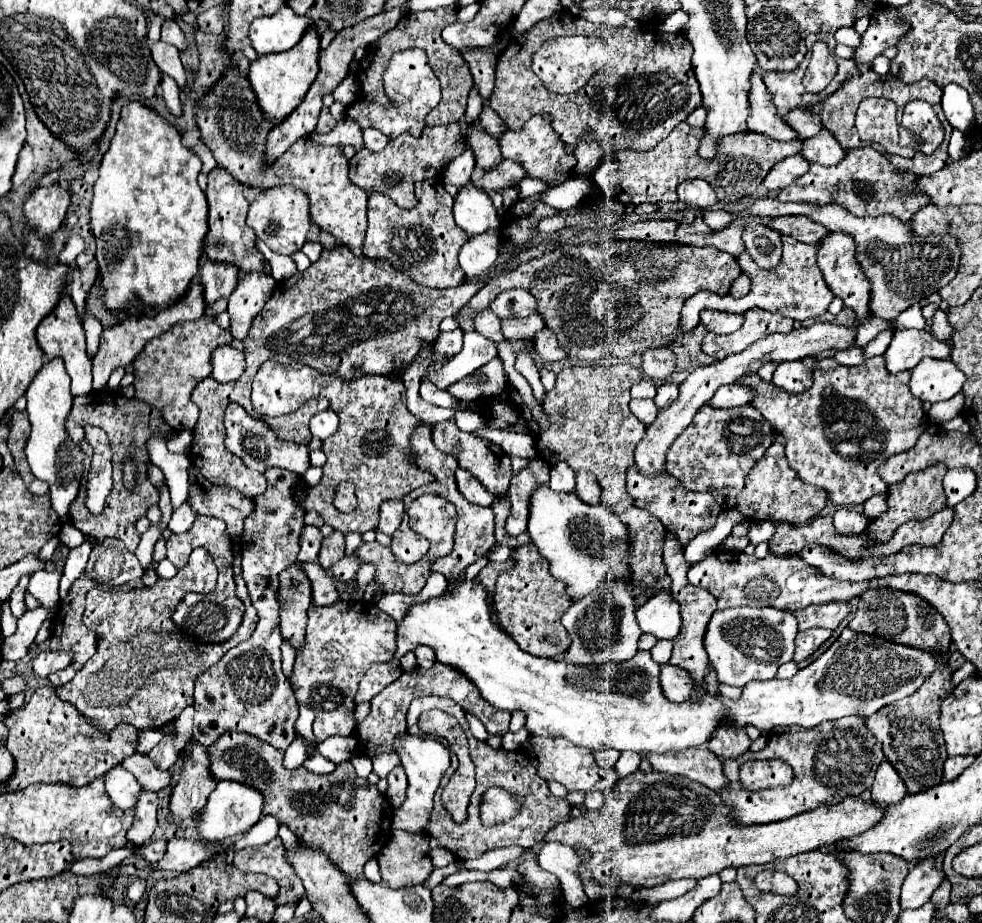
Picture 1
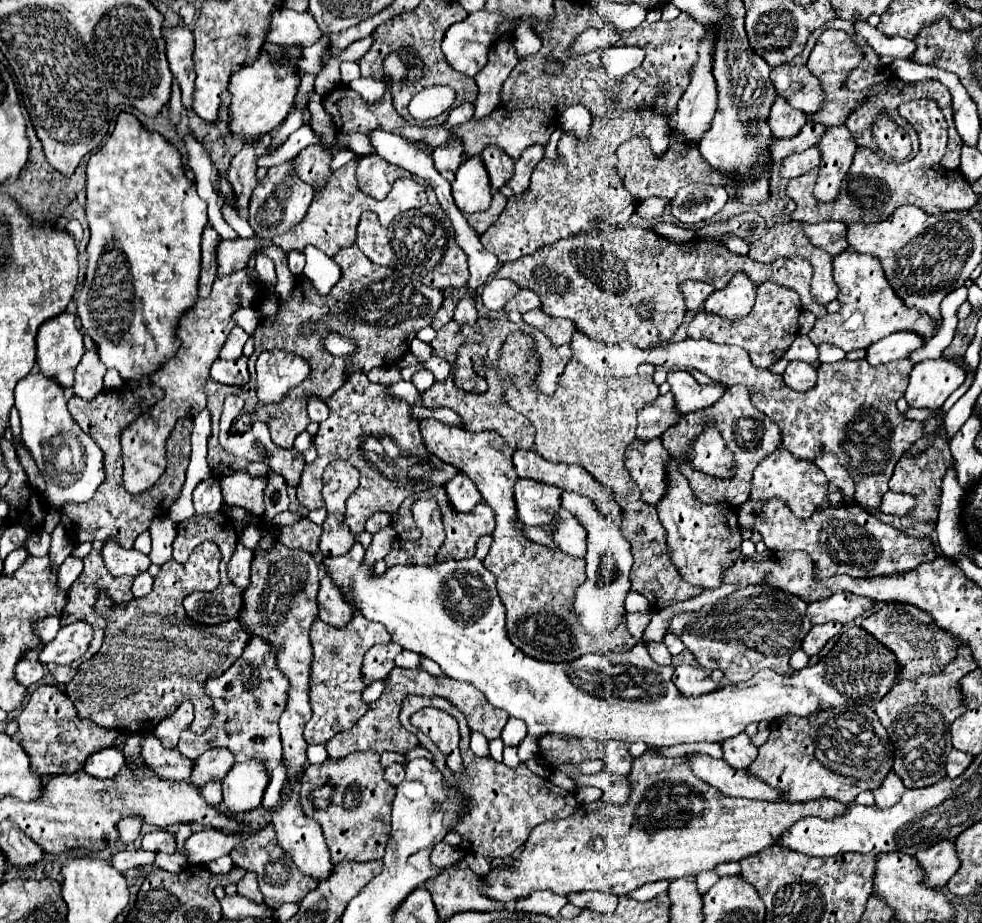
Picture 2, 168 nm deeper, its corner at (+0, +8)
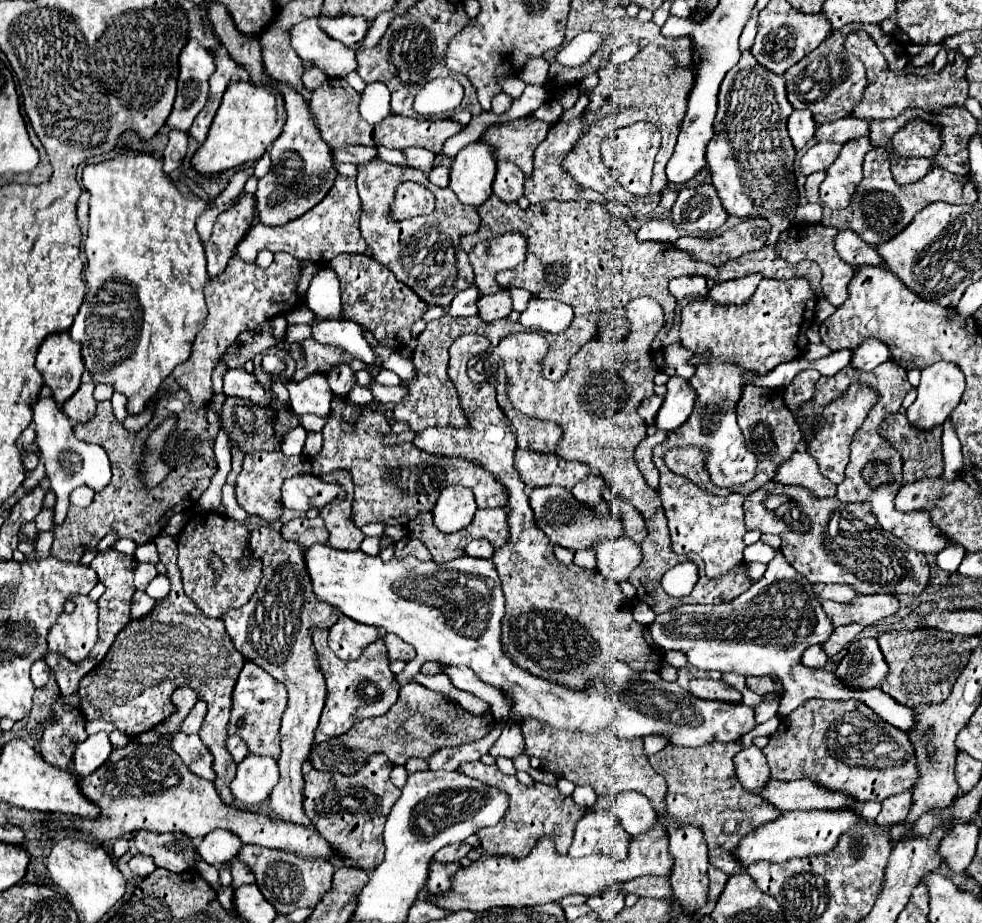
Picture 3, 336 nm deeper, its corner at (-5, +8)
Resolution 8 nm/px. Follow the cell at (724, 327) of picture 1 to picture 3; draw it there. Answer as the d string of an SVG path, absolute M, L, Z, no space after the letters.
M749 274L745 278L719 282L711 288L709 298L713 302L719 302L719 304L743 304L753 296L753 292L755 292L755 288L759 286L761 280L763 280L763 276Z

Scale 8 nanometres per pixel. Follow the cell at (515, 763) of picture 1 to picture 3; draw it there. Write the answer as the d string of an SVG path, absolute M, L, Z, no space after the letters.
M481 762L461 764L459 772L467 774L471 778L477 778L485 784L493 784L509 794L507 816L495 828L483 828L477 832L483 854L523 858L531 852L531 848L543 836L551 836L555 842L555 850L559 854L567 854L571 840L573 840L573 828L575 828L577 820L583 816L583 808L577 806L571 796L563 796L561 792L557 792L555 786L547 786L547 784L539 784L539 782L535 786L527 788L527 786L519 784L515 776L505 776L497 766L485 766Z

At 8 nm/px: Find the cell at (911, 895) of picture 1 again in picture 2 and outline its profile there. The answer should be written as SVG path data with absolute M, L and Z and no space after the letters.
M942 840L924 852L916 854L916 860L924 872L926 888L944 886L958 870L958 856L954 852L952 840Z

